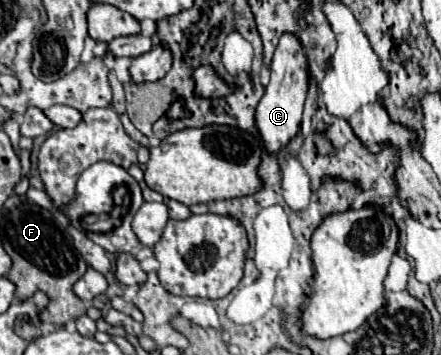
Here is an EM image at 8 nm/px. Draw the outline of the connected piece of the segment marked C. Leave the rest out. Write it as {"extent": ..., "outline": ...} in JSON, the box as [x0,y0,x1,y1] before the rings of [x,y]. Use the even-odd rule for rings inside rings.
{"extent":[255,33,309,155],"outline":[[[285,33],[279,39],[279,45],[275,49],[273,63],[271,63],[271,81],[255,113],[255,123],[269,155],[281,153],[289,145],[289,141],[299,133],[307,89],[309,89],[309,71],[307,71],[303,47],[295,35]]]}

